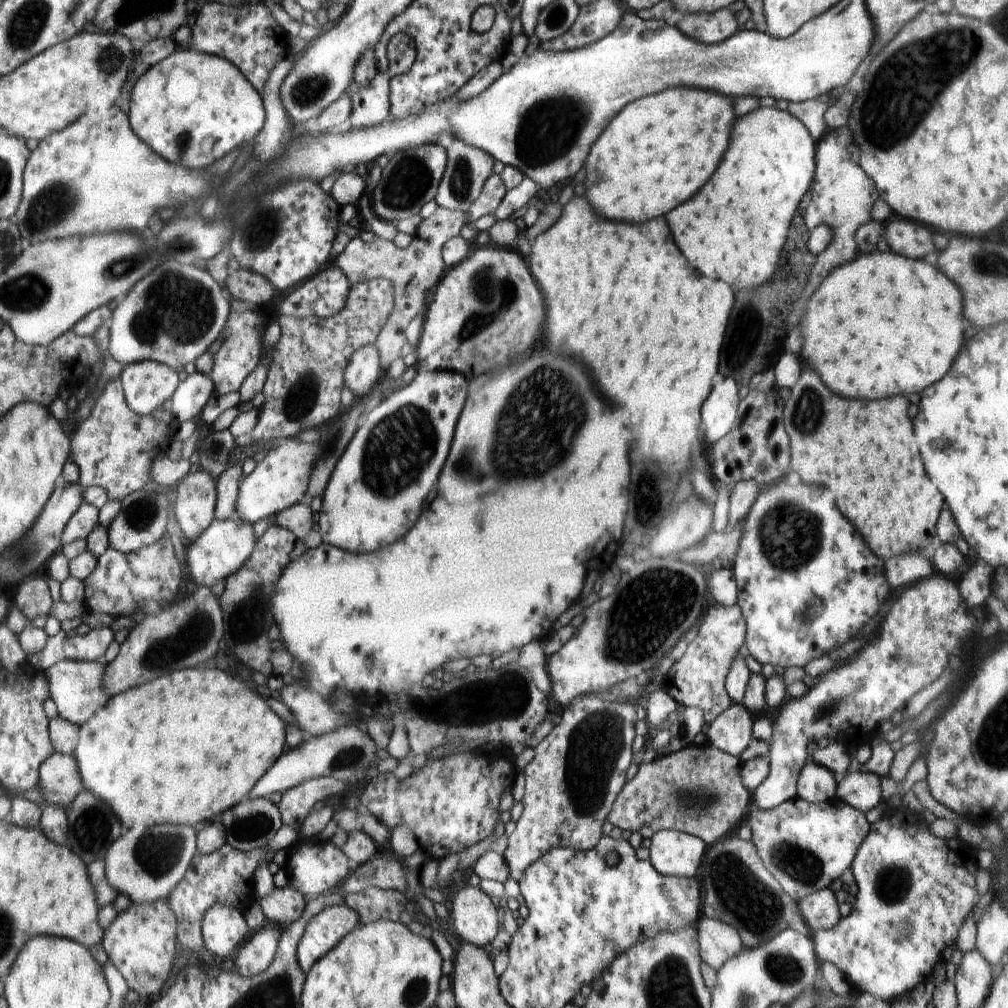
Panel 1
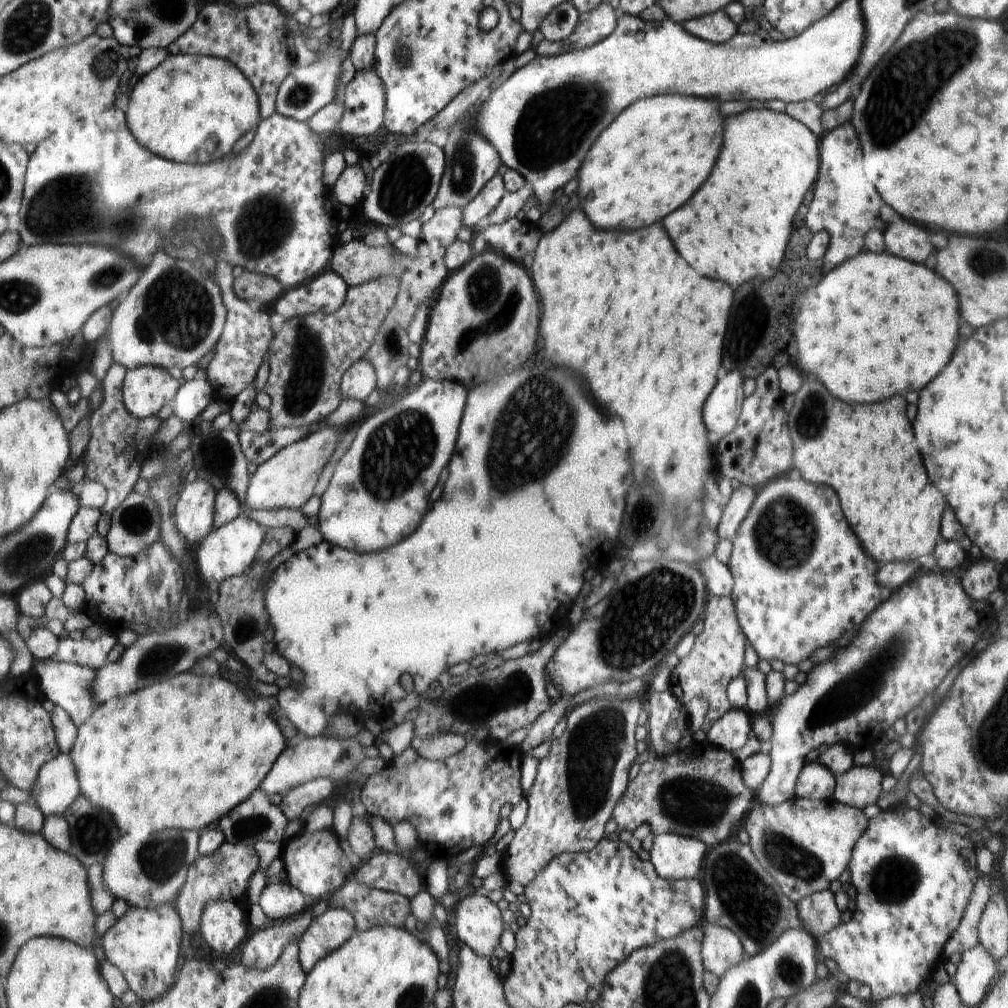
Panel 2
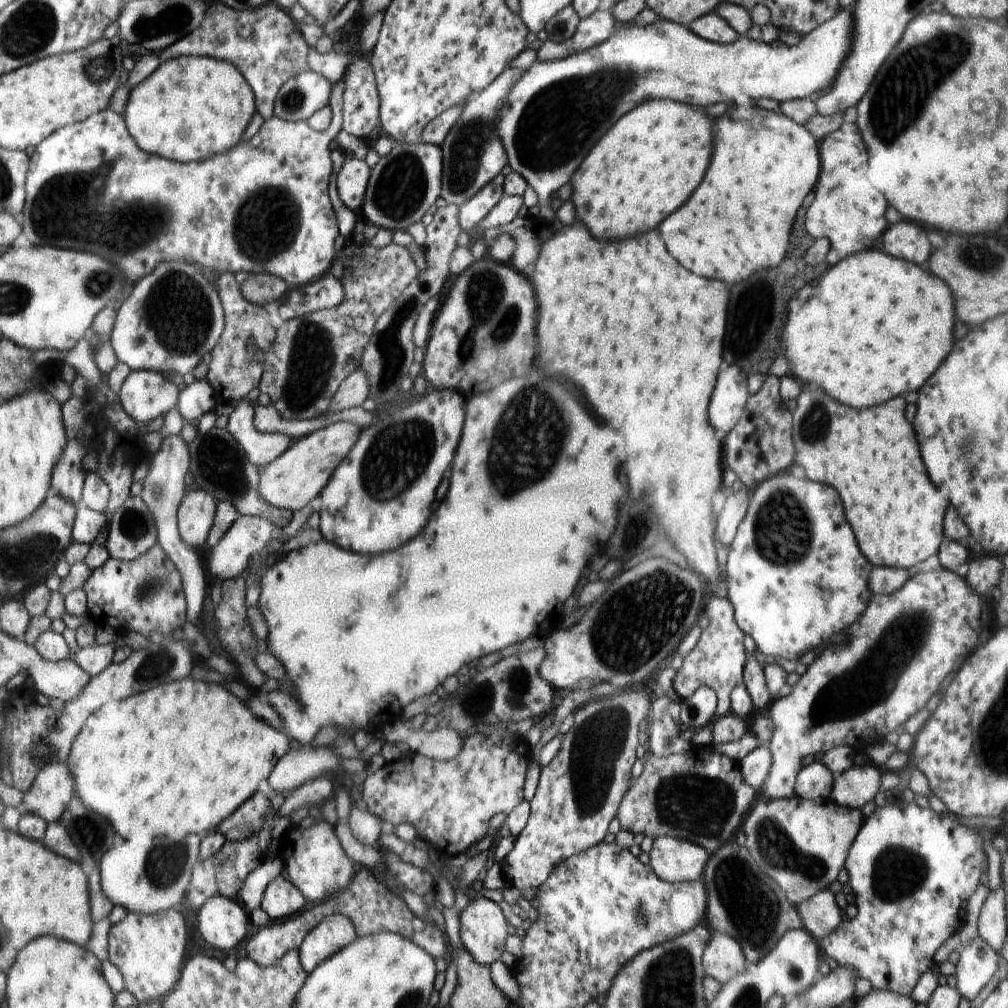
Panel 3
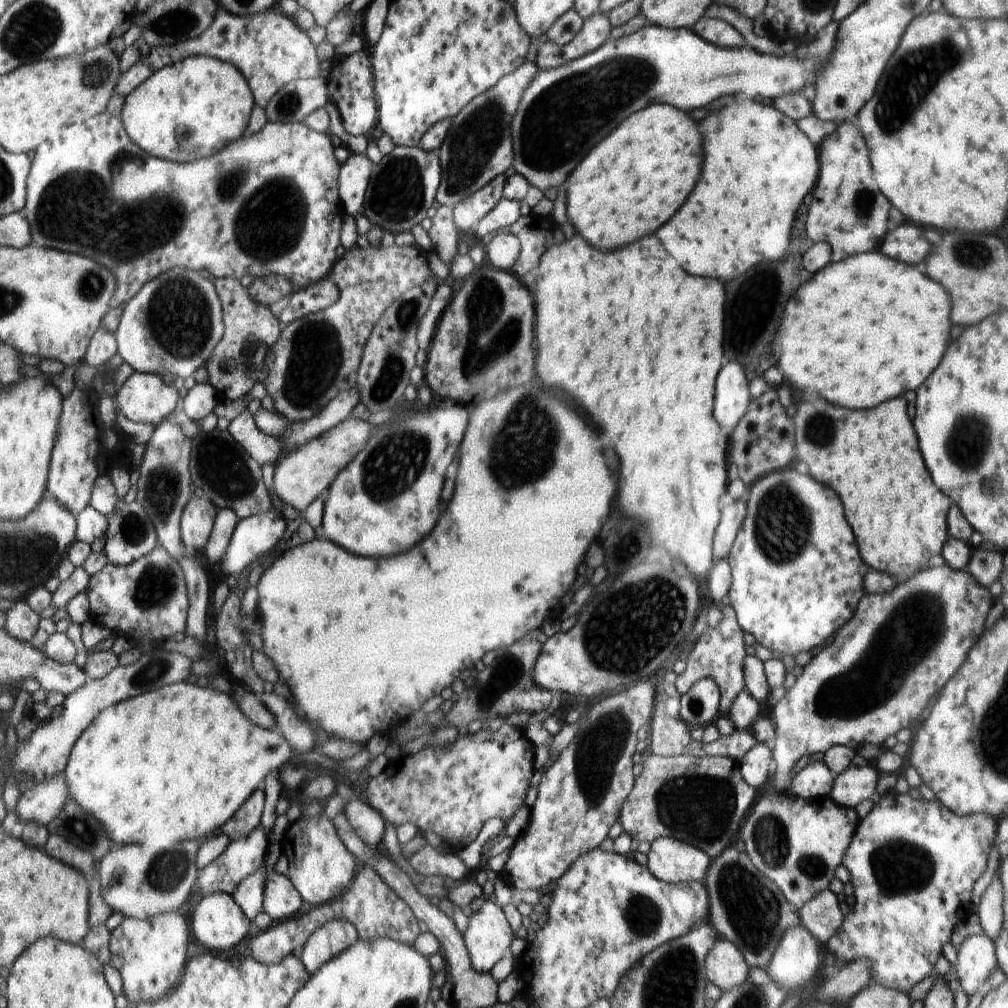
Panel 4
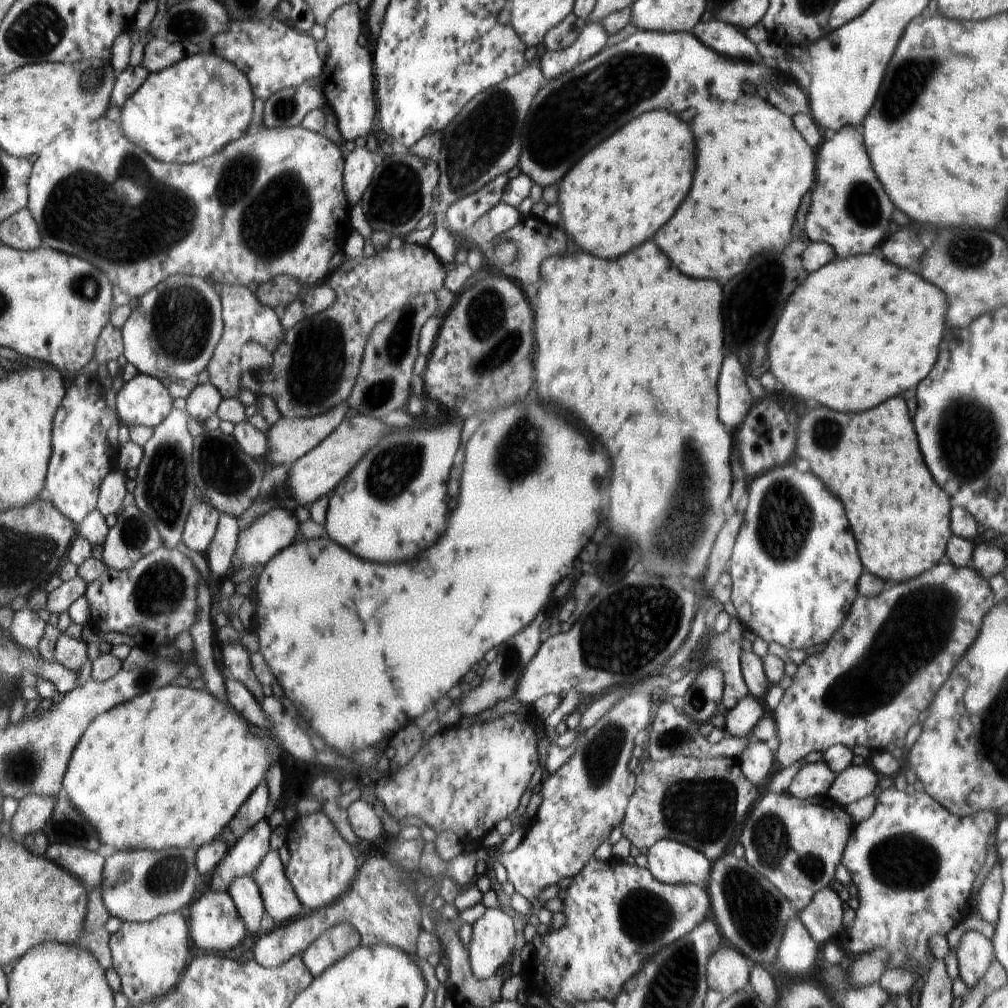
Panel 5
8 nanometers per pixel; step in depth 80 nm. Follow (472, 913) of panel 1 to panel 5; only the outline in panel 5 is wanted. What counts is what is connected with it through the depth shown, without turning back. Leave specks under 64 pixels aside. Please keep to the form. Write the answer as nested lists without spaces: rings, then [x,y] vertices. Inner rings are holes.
[[[498,908],[487,909],[473,924],[469,944],[469,963],[474,976],[485,981],[496,975],[510,958],[516,942],[516,932],[510,915]]]

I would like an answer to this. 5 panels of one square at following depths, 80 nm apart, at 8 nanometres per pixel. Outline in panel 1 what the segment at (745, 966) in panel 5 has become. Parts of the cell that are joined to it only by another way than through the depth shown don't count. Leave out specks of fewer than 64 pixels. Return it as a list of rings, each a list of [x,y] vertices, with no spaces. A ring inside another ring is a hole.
[[[700,917],[695,924],[701,961],[718,971],[728,960],[743,952],[738,932],[727,923]]]

